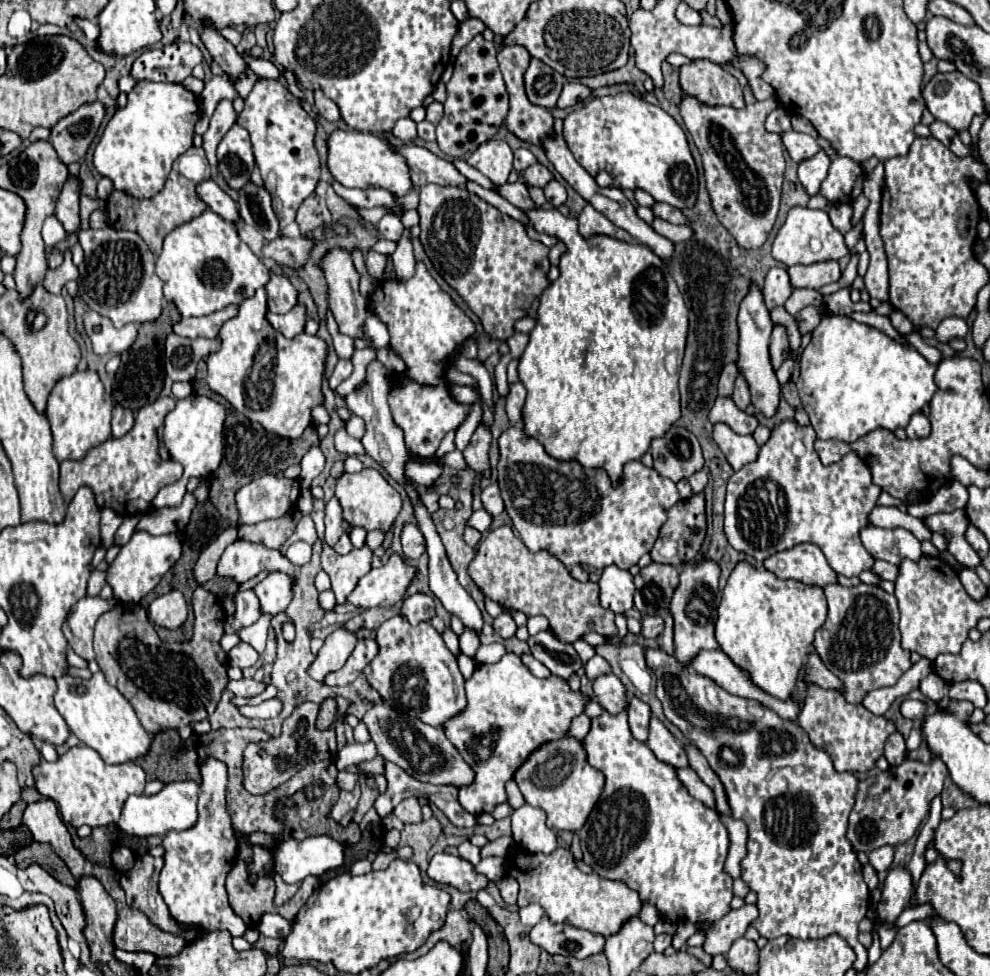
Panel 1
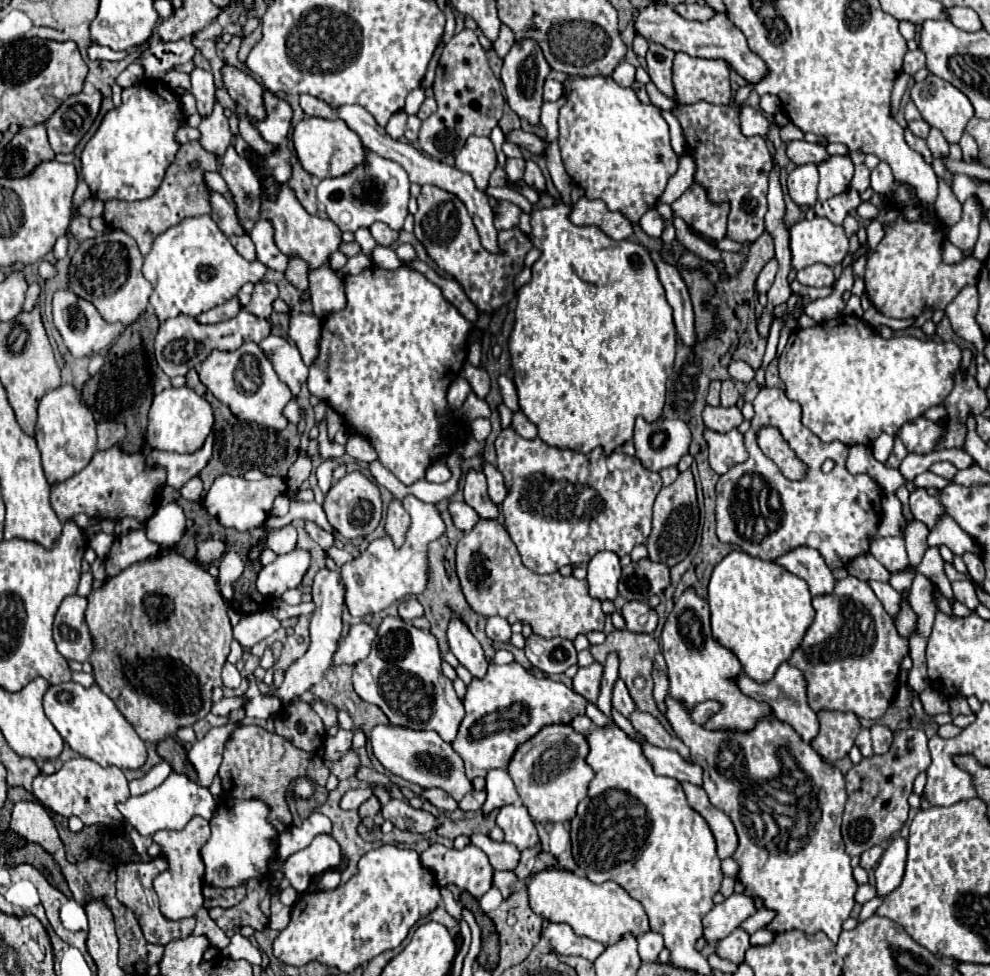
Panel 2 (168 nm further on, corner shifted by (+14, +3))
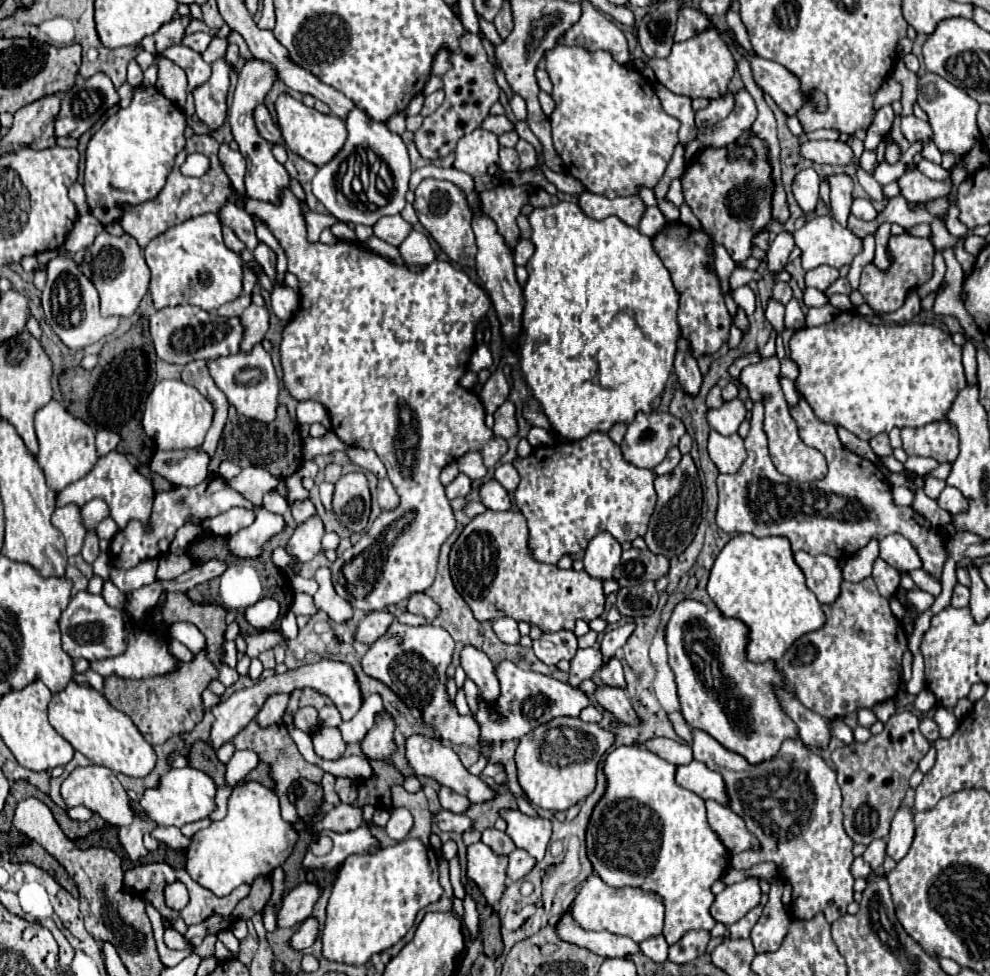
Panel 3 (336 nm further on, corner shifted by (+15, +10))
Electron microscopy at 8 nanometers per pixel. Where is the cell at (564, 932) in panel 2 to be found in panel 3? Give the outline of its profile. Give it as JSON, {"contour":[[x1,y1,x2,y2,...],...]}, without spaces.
{"contour":[[575,922,569,926,561,924,559,934,561,934,561,940,573,942,577,946,583,946,583,948,587,948,595,954,607,956,607,958,627,958,627,956,639,952,639,944,633,942,631,938,615,936,615,934,609,934,607,930,589,932,589,930,583,930,581,926,577,926]]}

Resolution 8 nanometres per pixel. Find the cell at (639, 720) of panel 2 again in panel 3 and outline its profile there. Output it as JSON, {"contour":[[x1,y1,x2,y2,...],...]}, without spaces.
{"contour":[[597,682,597,690,593,694,593,700,597,702,599,708,611,712,623,724,633,726,633,722,637,722,637,714,633,710,631,700,627,698,625,690,617,688,617,686,605,686,605,684]]}

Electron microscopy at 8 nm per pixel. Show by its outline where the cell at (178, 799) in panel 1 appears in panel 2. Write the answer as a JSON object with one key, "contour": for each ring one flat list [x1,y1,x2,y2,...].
{"contour":[[170,773,168,779,156,789,140,797,130,797,124,803,118,803,118,811,122,813,122,823,134,827,140,835,154,835,160,829,184,829,194,815,212,819,214,807,216,807,216,801,212,793,206,787,200,787,198,783,190,781,186,775,180,775,180,773]]}

